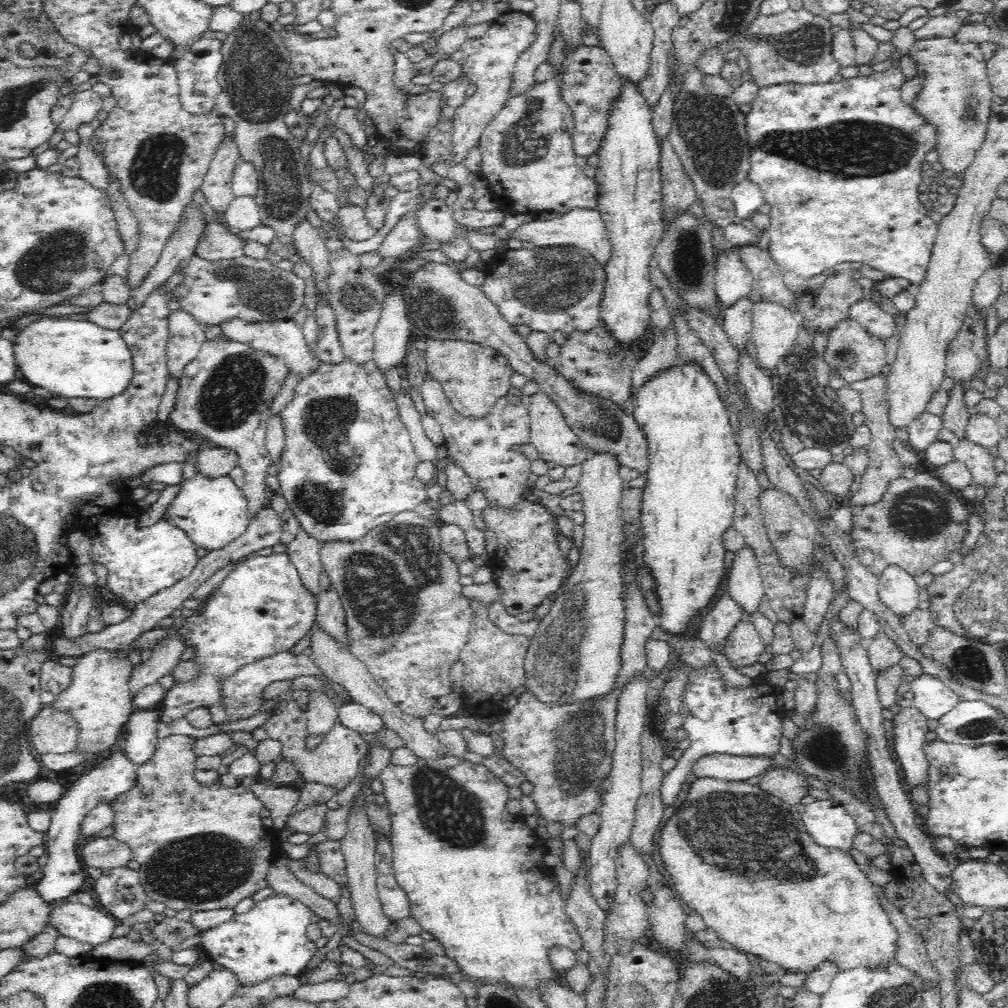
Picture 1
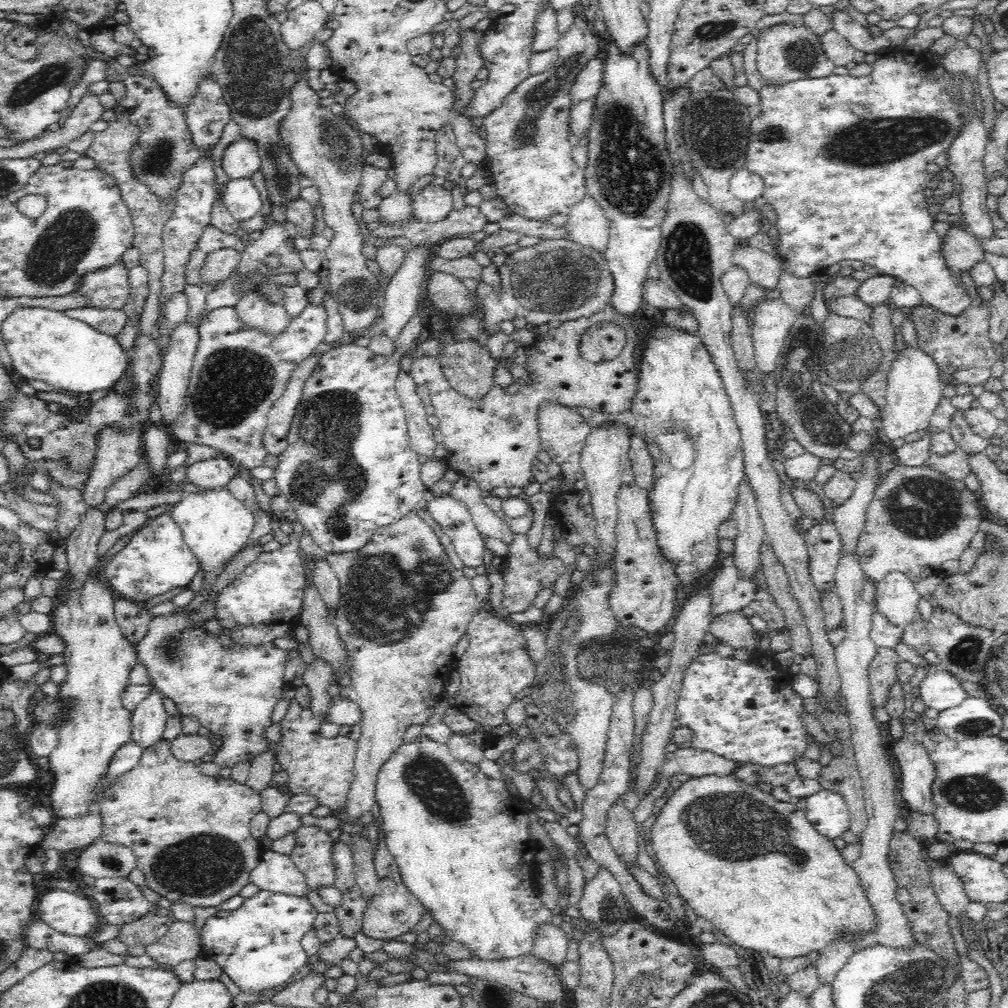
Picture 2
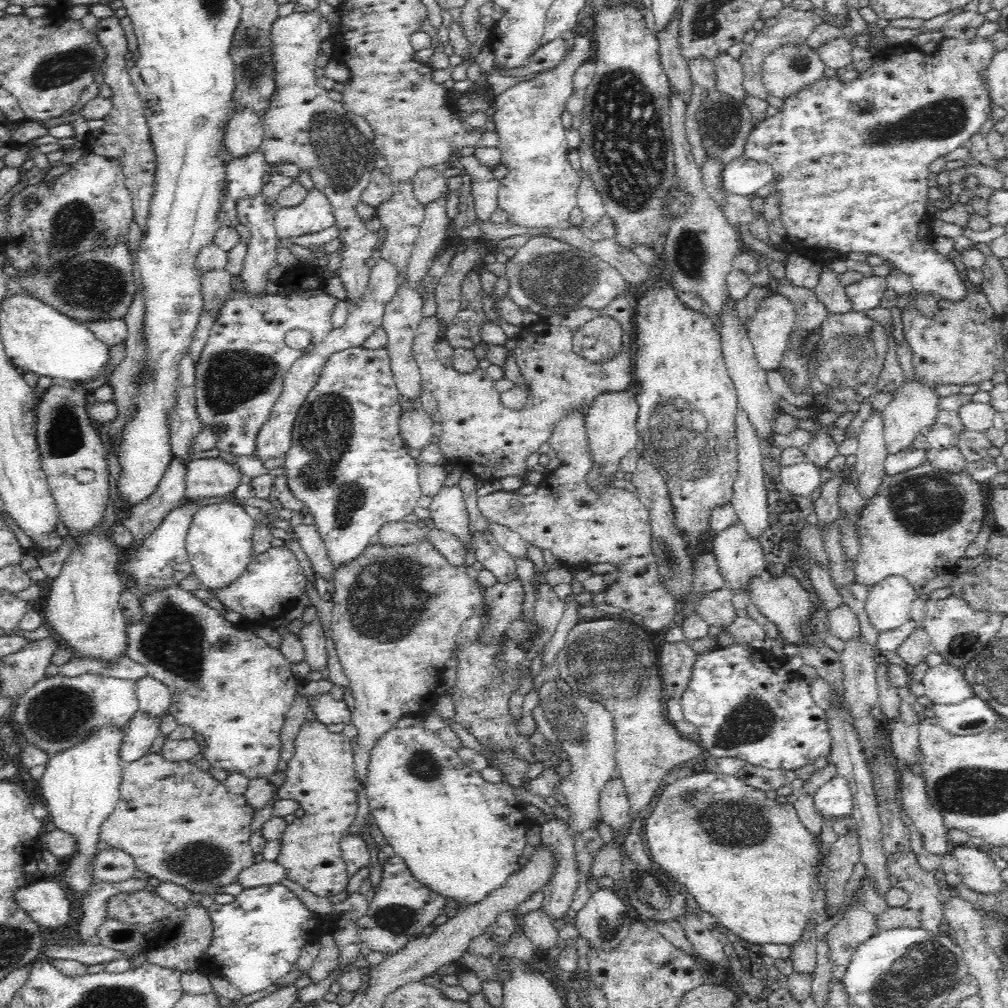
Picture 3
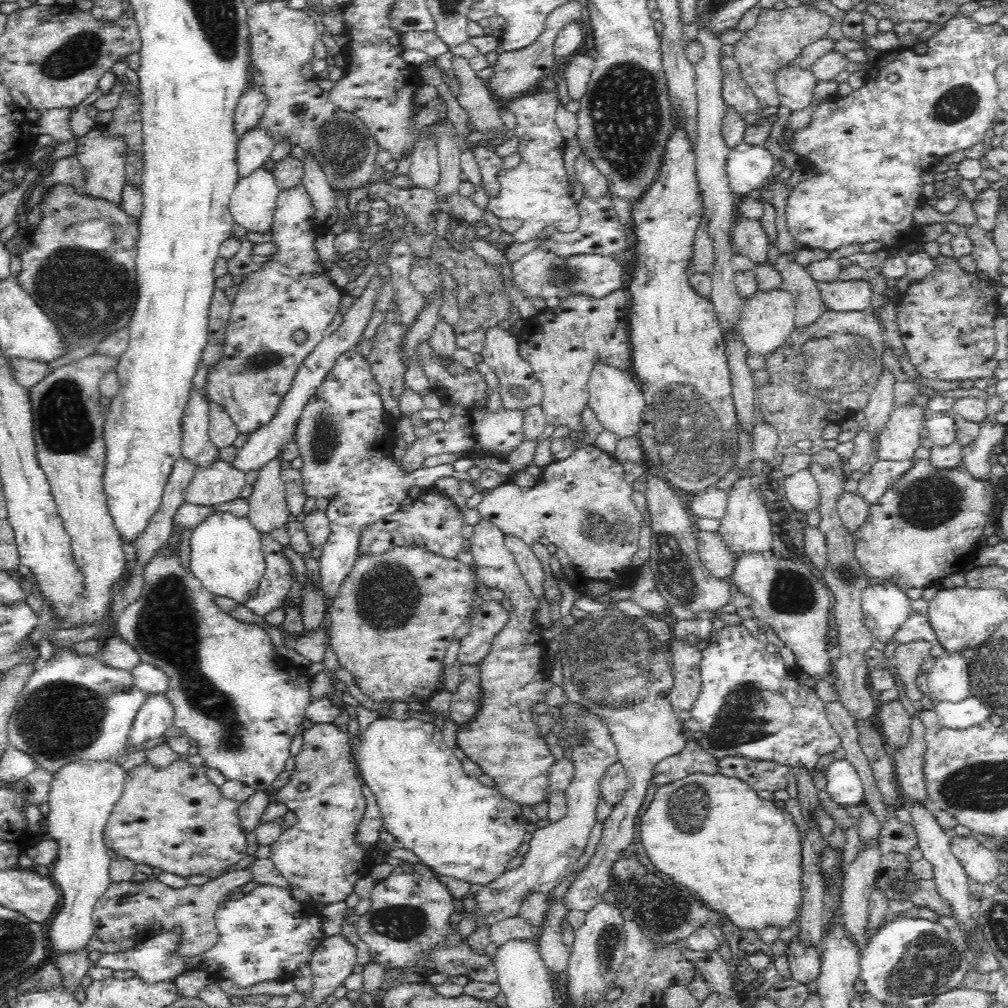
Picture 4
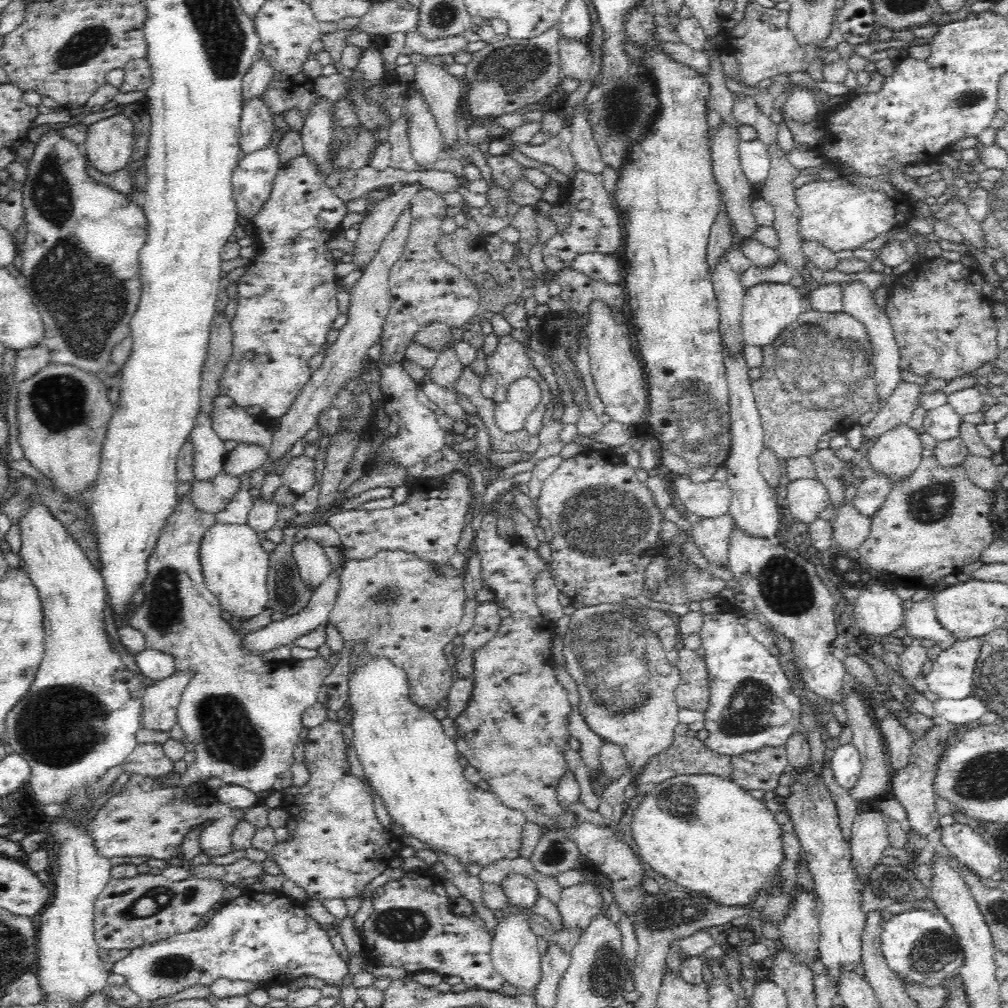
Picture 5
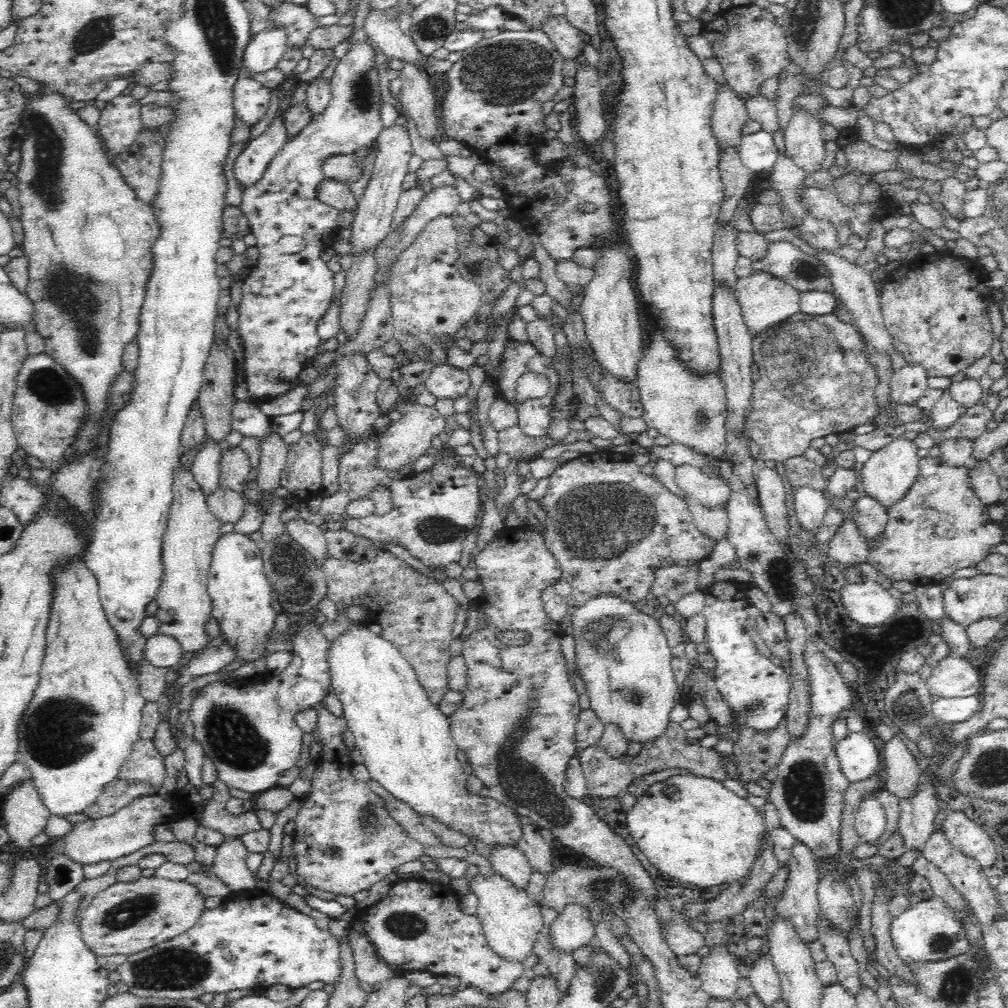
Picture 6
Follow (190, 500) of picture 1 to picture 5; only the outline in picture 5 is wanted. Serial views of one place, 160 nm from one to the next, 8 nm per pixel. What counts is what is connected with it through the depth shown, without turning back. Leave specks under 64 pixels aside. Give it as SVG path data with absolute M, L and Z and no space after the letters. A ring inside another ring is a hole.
M214 521L201 536L199 559L207 588L218 597L222 610L242 622L259 615L269 602L267 574L270 554L260 543L258 533L248 524L224 524Z

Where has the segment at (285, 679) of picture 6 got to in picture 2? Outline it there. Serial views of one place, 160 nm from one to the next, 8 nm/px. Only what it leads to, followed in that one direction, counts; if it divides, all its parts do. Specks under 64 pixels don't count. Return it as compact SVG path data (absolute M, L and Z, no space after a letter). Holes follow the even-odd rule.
M176 610L170 615L152 616L147 633L135 645L138 661L146 665L153 688L163 697L174 701L183 716L194 716L219 742L216 752L209 759L221 768L232 769L238 762L252 762L270 746L264 734L273 724L271 716L286 687L282 677L288 663L288 650L273 645L225 654L223 648L216 644L211 632L204 628L193 630L189 626L190 615L190 612Z

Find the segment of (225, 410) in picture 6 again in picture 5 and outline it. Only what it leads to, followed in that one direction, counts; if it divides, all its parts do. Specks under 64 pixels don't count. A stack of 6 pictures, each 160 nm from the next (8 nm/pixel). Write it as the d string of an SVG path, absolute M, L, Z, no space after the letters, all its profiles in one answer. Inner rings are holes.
M215 314L212 319L208 342L208 356L204 361L201 383L199 386L199 408L211 414L212 400L219 395L217 384L224 372L225 364L232 354L233 332L226 314Z

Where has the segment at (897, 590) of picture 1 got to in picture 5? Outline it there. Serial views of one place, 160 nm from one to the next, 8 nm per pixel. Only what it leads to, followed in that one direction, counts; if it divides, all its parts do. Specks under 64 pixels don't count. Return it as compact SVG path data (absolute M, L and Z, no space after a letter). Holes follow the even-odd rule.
M876 583L858 596L854 612L855 621L864 632L882 638L903 626L905 608L894 589Z

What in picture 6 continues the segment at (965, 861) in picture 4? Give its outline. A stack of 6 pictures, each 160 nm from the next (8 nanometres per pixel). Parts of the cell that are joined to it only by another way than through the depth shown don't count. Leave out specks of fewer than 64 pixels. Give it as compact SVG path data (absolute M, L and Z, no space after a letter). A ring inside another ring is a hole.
M949 811L941 828L952 848L974 859L982 868L990 868L996 862L994 842L963 812Z

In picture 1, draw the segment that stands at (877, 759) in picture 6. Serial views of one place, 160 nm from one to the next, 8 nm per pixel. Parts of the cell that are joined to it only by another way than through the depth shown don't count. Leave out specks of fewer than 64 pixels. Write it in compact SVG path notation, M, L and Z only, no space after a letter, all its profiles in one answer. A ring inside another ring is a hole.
M820 799L807 804L802 821L818 846L846 853L852 850L852 842L858 833L856 822L836 801Z

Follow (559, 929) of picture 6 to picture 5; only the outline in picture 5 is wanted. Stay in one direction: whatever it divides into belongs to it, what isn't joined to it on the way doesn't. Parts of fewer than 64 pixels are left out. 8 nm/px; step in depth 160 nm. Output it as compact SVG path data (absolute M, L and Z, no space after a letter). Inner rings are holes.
M594 877L562 889L557 907L564 919L564 928L569 929L578 925L583 932L592 920L592 916L602 912L604 907L602 888L602 884Z

